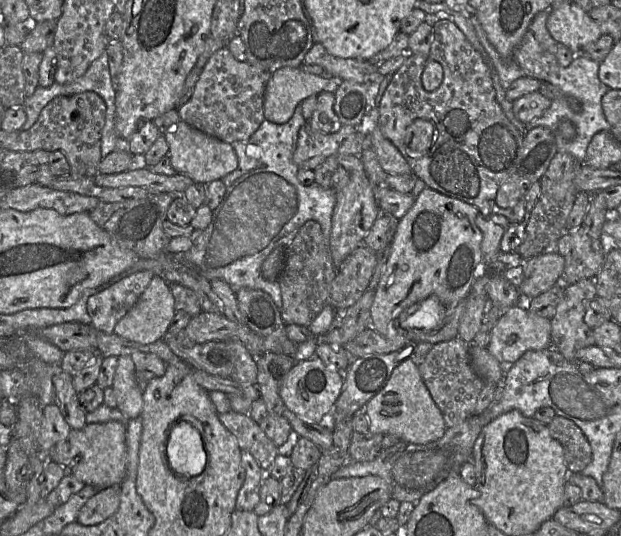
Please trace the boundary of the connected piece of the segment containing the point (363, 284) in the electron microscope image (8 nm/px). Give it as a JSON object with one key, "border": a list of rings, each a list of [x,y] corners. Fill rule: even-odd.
{"border":[[[298,104],[292,117],[286,123],[275,124],[265,119],[247,140],[231,143],[238,158],[238,166],[221,179],[226,188],[225,194],[220,204],[213,210],[211,222],[192,241],[190,249],[177,252],[176,255],[183,255],[184,259],[194,265],[207,280],[225,281],[234,292],[242,288],[266,292],[280,309],[281,318],[285,324],[308,327],[326,305],[334,308],[334,322],[337,316],[335,310],[346,310],[362,296],[368,288],[376,267],[377,254],[368,246],[361,244],[341,263],[331,284],[325,282],[324,266],[327,261],[327,246],[328,260],[332,261],[329,242],[336,191],[332,188],[323,188],[315,181],[309,186],[304,186],[297,179],[299,167],[293,161],[293,153],[298,132],[305,123],[302,105]],[[278,246],[285,247],[284,267],[278,280],[268,281],[262,277],[261,265]]]}

